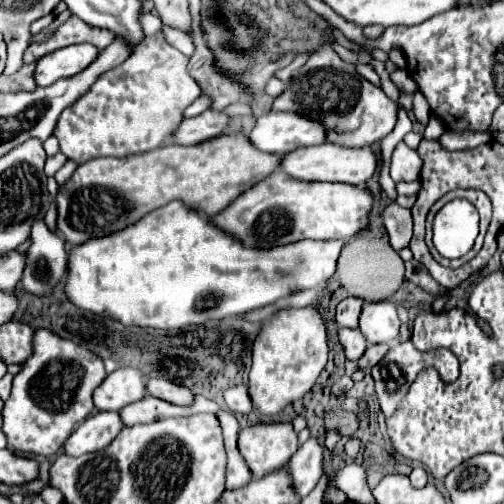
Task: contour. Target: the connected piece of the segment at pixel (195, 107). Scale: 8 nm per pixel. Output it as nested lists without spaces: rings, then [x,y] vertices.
[[[205,96],[197,98],[197,100],[195,100],[187,110],[185,110],[185,118],[191,118],[191,116],[197,116],[197,114],[205,112],[205,110],[209,108],[209,104],[211,104],[211,100],[209,100],[209,98],[205,98]]]

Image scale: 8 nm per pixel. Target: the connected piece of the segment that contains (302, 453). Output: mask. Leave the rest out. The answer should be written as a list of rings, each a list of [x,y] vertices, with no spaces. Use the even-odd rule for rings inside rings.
[[[309,438],[289,460],[289,476],[297,496],[307,496],[323,472],[323,448],[315,438]]]

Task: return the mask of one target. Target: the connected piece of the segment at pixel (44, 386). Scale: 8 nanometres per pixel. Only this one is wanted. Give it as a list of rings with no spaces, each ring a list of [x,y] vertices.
[[[49,328],[35,330],[33,356],[13,378],[11,396],[3,406],[3,432],[9,450],[17,454],[55,456],[69,434],[95,412],[93,390],[105,380],[103,360],[73,340],[63,340]]]

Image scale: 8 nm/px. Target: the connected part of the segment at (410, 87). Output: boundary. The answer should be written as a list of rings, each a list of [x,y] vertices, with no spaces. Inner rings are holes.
[[[398,69],[391,74],[391,80],[395,86],[404,94],[413,95],[418,88],[415,81],[409,76],[407,69]]]

